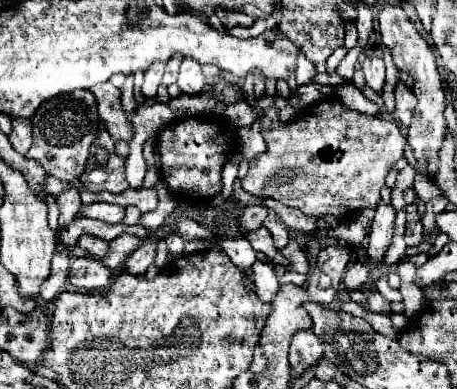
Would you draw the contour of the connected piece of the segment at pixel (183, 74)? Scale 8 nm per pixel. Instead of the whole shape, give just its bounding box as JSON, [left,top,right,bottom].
[177,58,205,94]

